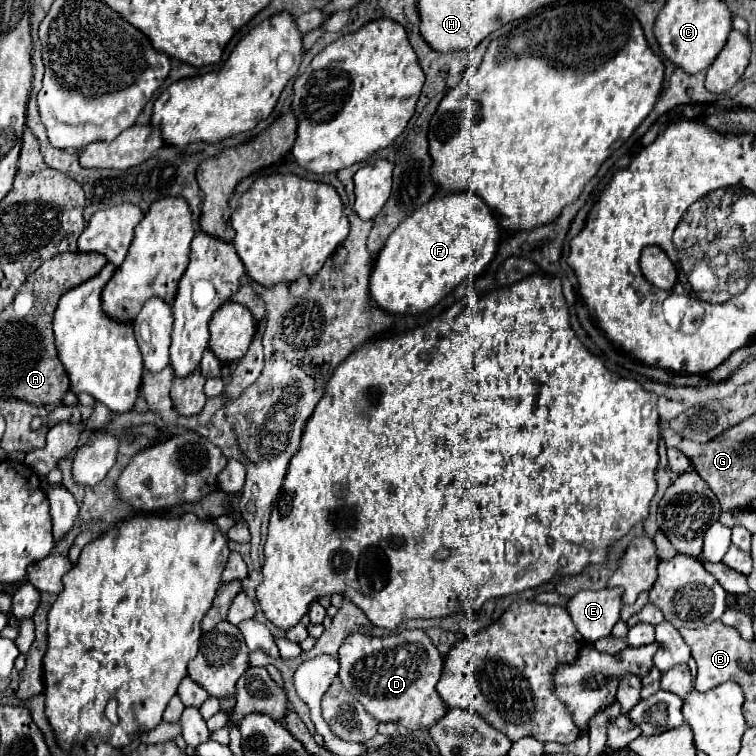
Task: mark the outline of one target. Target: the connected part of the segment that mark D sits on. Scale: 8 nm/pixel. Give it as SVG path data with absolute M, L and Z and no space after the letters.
M421 629L401 631L389 637L351 635L339 649L339 663L343 685L377 721L397 723L413 731L419 727L433 727L447 713L447 705L435 689L441 677L443 657Z

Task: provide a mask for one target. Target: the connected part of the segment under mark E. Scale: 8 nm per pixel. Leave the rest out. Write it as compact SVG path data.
M605 587L599 591L579 591L569 599L567 609L585 641L595 643L611 633L613 625L621 619L621 595L623 587Z

